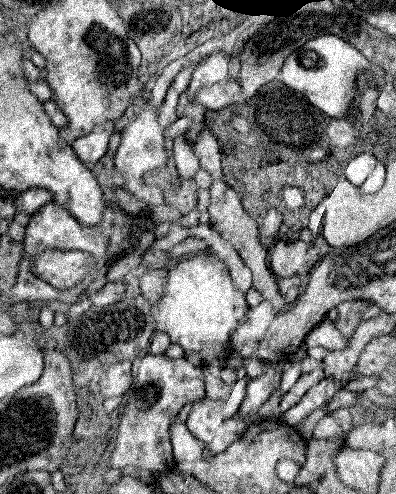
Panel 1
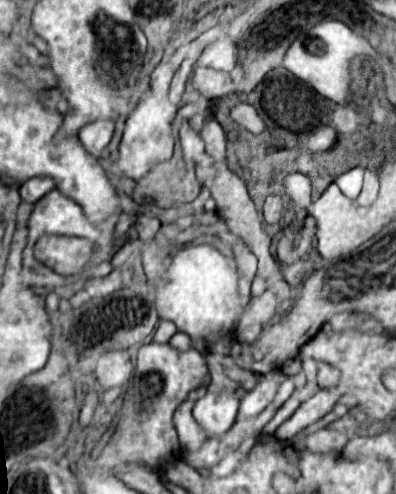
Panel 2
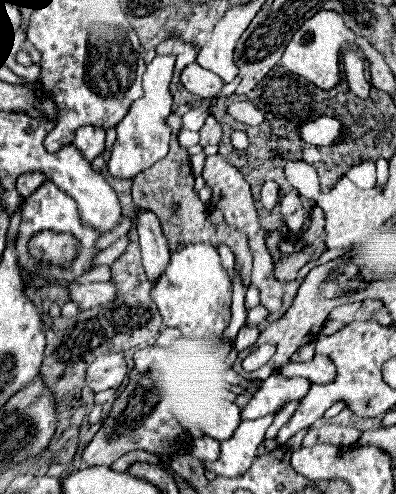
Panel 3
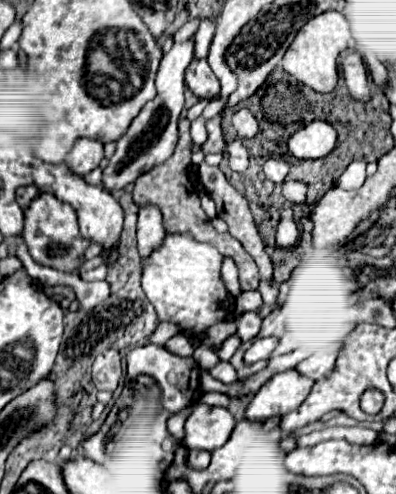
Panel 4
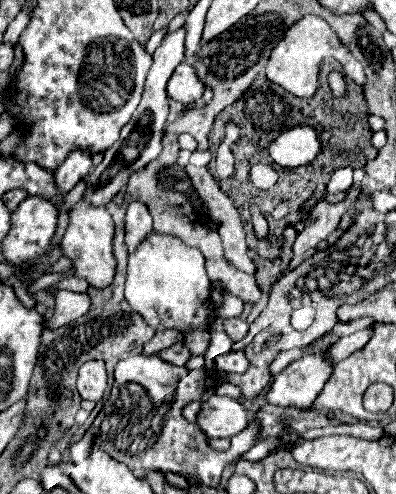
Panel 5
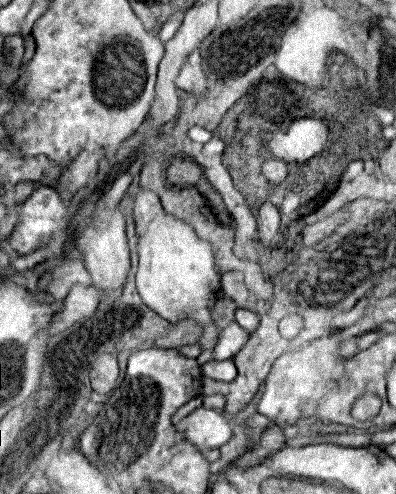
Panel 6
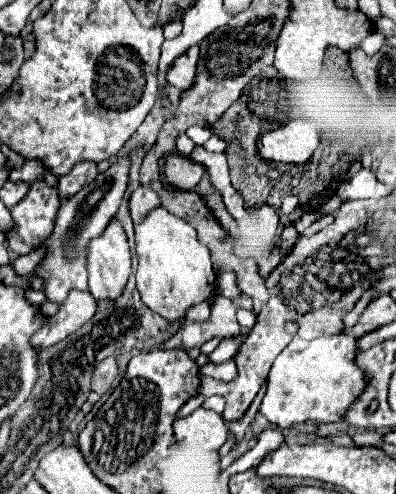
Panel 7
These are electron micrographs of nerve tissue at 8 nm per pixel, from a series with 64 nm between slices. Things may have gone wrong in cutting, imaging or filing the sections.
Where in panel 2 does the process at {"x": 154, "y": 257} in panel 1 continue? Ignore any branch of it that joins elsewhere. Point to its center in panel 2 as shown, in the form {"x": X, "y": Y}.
{"x": 171, "y": 240}

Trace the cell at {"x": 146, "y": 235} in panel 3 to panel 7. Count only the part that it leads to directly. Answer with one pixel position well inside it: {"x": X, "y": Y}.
{"x": 143, "y": 200}

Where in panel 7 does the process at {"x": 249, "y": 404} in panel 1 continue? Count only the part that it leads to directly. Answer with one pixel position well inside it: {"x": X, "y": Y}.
{"x": 313, "y": 382}

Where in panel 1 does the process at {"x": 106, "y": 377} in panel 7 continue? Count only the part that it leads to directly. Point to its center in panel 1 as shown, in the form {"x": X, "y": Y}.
{"x": 119, "y": 380}

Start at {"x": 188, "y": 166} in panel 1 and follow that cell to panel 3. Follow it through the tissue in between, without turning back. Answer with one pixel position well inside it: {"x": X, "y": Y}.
{"x": 188, "y": 139}

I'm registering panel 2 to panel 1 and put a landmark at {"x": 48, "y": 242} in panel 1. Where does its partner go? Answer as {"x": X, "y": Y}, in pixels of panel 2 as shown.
{"x": 53, "y": 229}

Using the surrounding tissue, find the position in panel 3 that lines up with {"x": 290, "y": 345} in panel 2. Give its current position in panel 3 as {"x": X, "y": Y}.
{"x": 290, "y": 349}

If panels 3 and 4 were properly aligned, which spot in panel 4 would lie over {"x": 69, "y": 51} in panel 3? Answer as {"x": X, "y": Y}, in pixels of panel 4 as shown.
{"x": 65, "y": 52}

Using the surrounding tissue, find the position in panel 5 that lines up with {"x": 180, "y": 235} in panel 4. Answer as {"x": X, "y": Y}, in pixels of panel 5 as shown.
{"x": 170, "y": 242}

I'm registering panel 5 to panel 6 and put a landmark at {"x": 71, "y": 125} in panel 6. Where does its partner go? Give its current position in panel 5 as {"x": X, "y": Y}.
{"x": 59, "y": 133}

